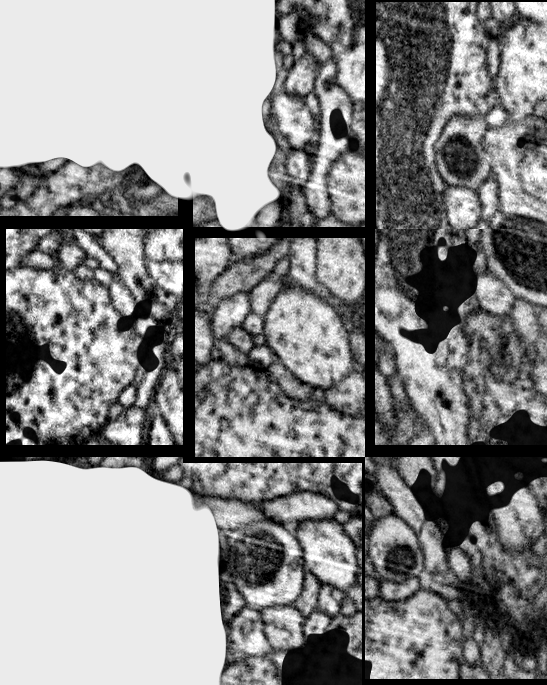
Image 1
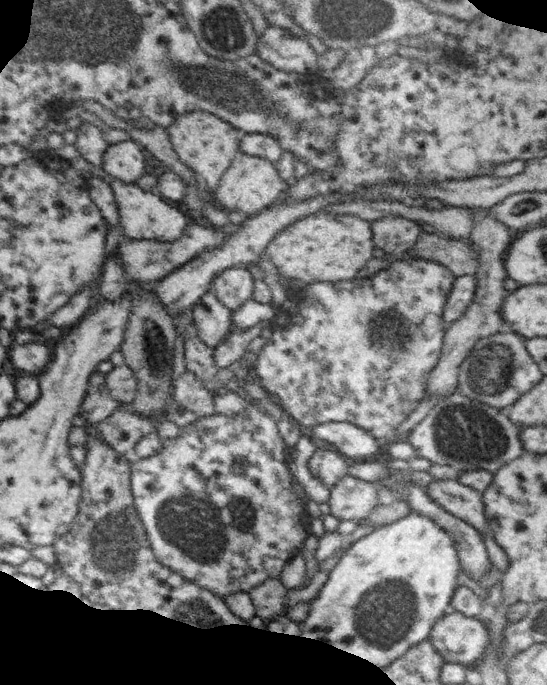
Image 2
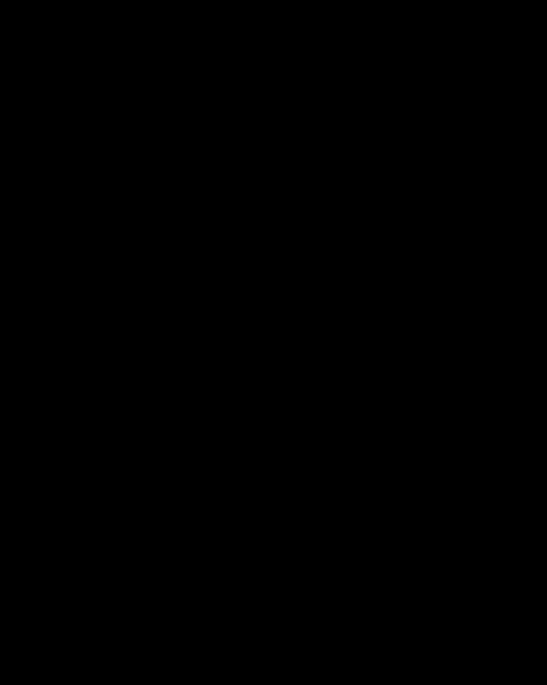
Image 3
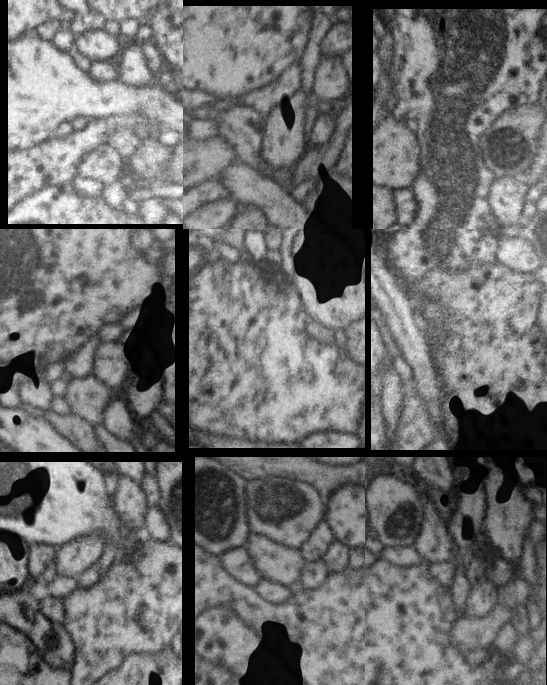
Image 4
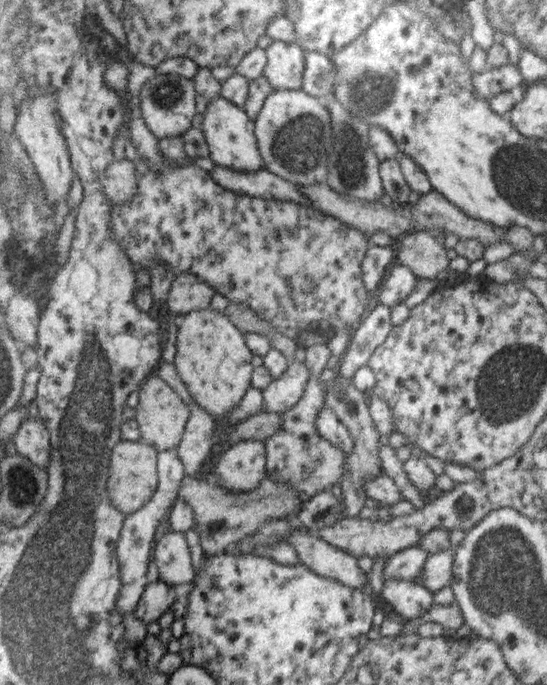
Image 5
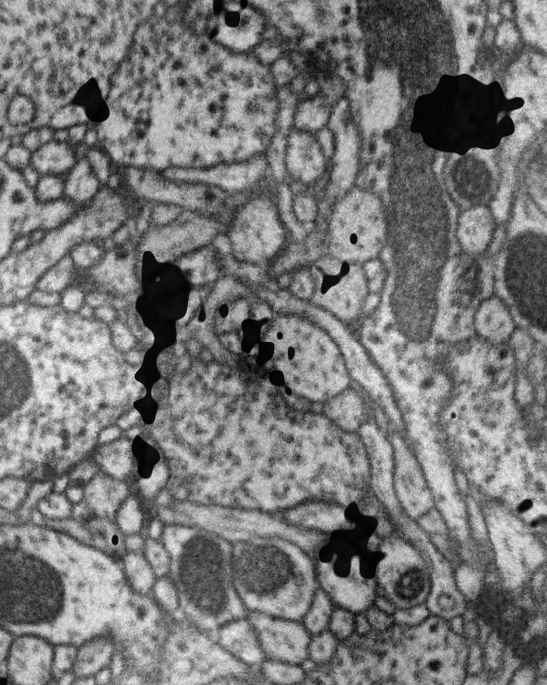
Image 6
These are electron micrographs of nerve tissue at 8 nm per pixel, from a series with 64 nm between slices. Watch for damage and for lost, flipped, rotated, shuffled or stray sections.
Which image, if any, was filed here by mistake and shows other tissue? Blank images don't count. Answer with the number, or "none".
none

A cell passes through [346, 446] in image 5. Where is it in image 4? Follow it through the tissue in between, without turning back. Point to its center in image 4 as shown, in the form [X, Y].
[204, 221]

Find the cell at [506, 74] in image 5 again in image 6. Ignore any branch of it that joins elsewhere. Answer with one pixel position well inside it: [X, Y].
[94, 656]

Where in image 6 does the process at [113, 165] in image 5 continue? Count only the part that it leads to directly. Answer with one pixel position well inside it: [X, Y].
[413, 493]

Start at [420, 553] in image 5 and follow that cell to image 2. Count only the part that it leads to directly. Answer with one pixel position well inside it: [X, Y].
[33, 357]

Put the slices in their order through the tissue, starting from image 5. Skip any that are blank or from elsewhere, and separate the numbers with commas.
5, 1, 6, 4, 2

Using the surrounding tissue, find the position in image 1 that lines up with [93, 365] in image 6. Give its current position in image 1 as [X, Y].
[97, 335]

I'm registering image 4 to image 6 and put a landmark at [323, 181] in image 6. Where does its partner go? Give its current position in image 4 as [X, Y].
[344, 99]

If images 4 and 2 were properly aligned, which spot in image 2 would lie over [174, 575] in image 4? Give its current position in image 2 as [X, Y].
[533, 482]

